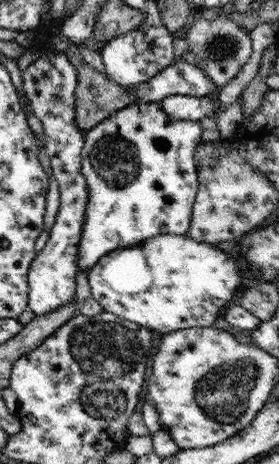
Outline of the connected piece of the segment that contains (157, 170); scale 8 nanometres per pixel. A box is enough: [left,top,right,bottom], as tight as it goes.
[77,103,202,271]

